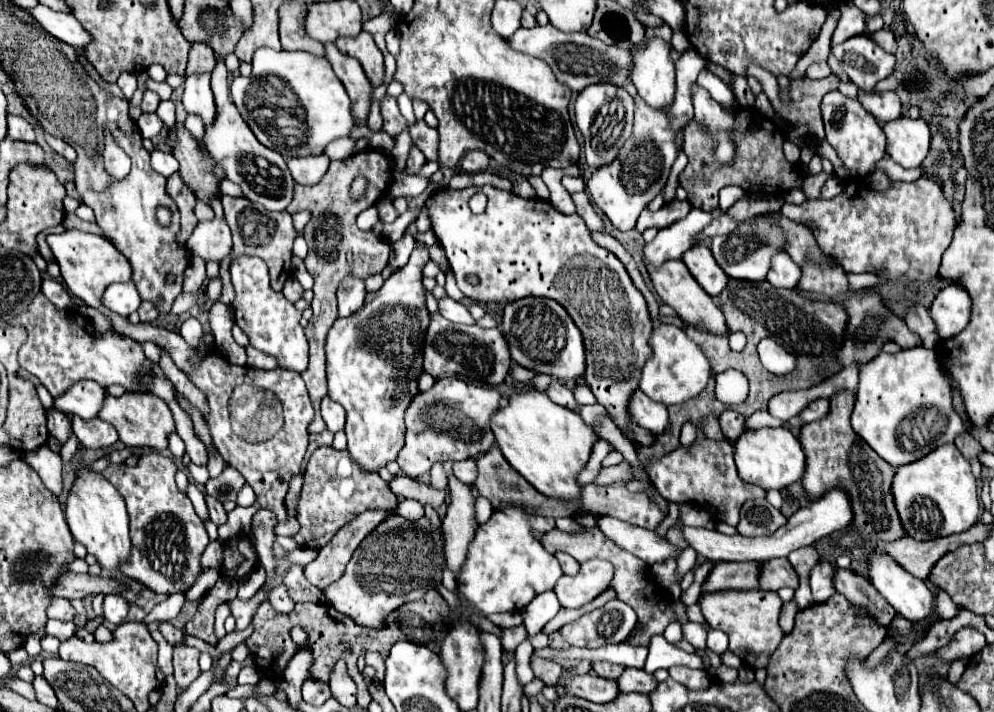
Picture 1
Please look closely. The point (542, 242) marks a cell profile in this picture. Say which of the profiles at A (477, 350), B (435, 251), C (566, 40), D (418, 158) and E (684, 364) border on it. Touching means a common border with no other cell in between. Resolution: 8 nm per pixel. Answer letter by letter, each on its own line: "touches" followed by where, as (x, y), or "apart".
A: apart
B: touches (445, 255)
C: apart
D: apart
E: touches (648, 357)

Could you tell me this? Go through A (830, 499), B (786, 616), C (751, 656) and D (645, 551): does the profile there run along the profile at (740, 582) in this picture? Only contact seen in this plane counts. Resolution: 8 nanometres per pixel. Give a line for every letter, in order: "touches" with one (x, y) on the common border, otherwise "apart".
A: touches (739, 561)
B: apart
C: touches (730, 589)
D: apart

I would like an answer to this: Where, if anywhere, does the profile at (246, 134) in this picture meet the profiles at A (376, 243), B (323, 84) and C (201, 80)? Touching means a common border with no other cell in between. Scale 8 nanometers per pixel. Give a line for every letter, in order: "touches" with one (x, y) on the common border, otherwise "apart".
A: touches (292, 197)
B: touches (250, 127)
C: touches (214, 102)

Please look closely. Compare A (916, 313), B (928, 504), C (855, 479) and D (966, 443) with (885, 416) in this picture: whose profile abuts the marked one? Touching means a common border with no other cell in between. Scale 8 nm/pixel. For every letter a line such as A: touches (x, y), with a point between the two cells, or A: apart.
A: touches (926, 348)
B: touches (925, 455)
C: touches (864, 439)
D: touches (957, 434)

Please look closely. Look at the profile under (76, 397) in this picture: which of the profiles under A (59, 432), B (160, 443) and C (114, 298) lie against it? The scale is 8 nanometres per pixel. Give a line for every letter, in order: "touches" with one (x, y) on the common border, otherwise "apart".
A: touches (59, 411)
B: touches (100, 404)
C: apart

